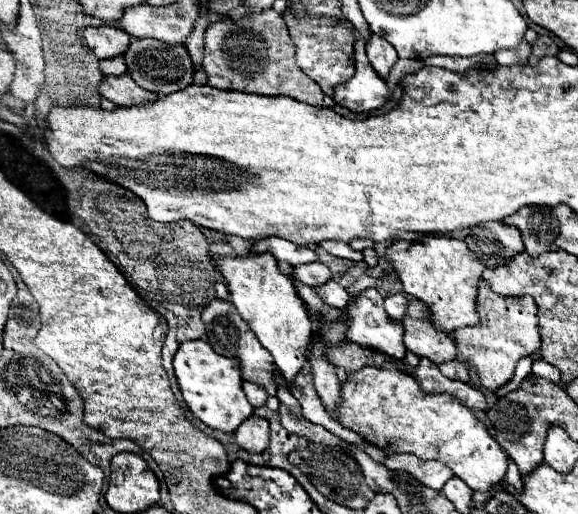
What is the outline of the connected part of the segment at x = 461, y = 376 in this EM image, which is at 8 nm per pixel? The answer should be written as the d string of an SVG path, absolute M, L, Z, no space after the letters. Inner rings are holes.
M457 359L447 361L447 363L439 365L439 369L441 369L441 373L443 373L445 377L449 377L449 379L457 379L457 381L465 381L465 383L469 381L467 365L465 365L465 363L461 363L461 361L457 361Z

